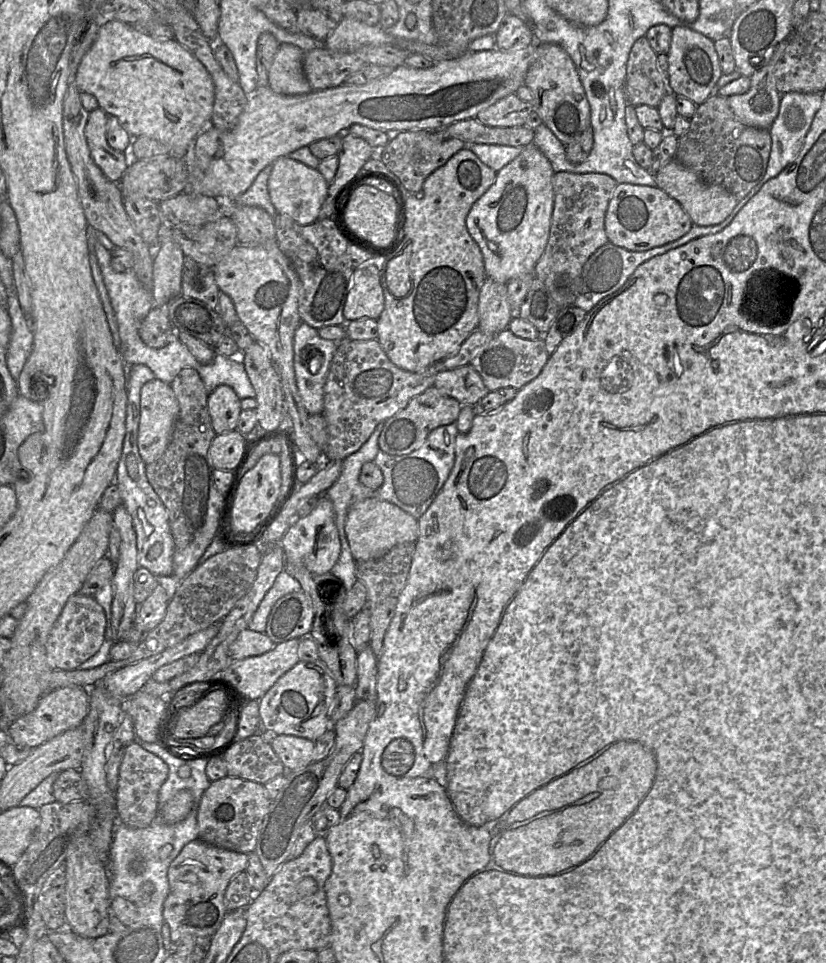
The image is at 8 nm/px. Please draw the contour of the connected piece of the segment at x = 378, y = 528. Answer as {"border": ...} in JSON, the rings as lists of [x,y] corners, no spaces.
{"border":[[[366,498],[352,504],[345,522],[345,534],[351,554],[356,562],[383,557],[402,543],[415,543],[418,538],[418,520],[395,504]]]}

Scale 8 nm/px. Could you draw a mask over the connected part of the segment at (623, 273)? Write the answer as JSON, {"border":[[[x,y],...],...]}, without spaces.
{"border":[[[740,200],[737,202],[736,206],[734,207],[730,215],[720,224],[714,226],[693,225],[691,230],[680,239],[665,244],[663,246],[652,248],[648,251],[643,252],[629,251],[608,242],[607,244],[600,247],[584,264],[582,269],[580,292],[574,302],[574,306],[581,308],[588,313],[602,299],[620,289],[630,278],[630,276],[635,272],[638,266],[640,266],[642,263],[652,259],[653,257],[665,254],[672,249],[685,245],[686,243],[694,239],[720,232],[731,223],[735,215],[740,211],[740,209],[743,206],[744,206],[743,200]]]}

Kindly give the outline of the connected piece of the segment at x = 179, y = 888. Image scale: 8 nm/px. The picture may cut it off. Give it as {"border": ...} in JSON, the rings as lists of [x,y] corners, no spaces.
{"border":[[[200,839],[187,843],[168,868],[169,893],[163,905],[163,918],[176,945],[186,935],[209,940],[220,927],[227,909],[224,894],[231,879],[246,871],[248,854],[208,844]]]}

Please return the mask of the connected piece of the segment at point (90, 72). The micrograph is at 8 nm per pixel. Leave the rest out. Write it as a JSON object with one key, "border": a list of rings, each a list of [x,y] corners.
{"border":[[[111,15],[104,20],[95,41],[82,58],[76,74],[76,85],[80,92],[94,95],[98,106],[109,116],[116,116],[132,137],[156,139],[168,147],[169,155],[177,159],[185,158],[190,143],[210,124],[214,84],[203,64],[174,38],[156,38]]]}

